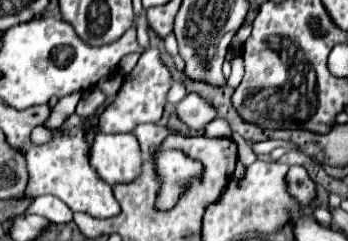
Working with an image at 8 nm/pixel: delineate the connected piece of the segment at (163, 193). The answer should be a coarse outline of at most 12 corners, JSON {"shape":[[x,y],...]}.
{"shape":[[181,150],[157,154],[163,180],[157,208],[171,208],[201,164]]}

